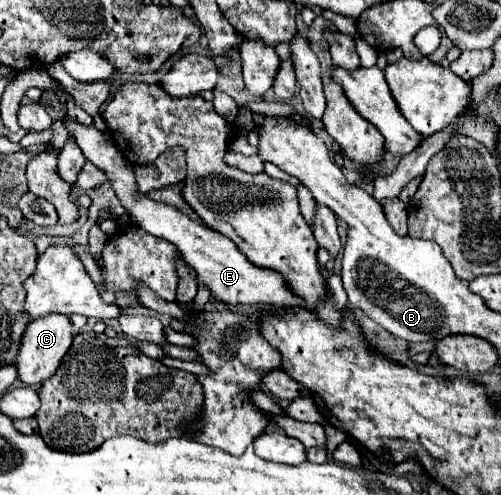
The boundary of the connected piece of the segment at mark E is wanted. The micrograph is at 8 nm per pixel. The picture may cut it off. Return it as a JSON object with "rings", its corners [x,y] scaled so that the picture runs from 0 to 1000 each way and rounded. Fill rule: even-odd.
{"rings":[[[126,232],[122,248],[134,257],[142,277],[150,277],[150,289],[162,297],[170,321],[210,349],[210,358],[222,370],[222,378],[230,382],[238,406],[253,422],[261,446],[273,451],[277,459],[285,459],[293,471],[345,491],[357,503],[357,511],[365,515],[365,523],[389,543],[397,580],[413,580],[421,588],[429,612],[445,616],[449,624],[465,624],[473,612],[537,612],[549,620],[585,620],[585,616],[601,612],[601,604],[589,600],[577,588],[577,580],[565,572],[565,560],[557,552],[529,547],[521,539],[493,531],[489,515],[473,503],[473,495],[457,479],[409,459],[405,451],[381,442],[377,434],[361,430],[349,418],[309,406],[297,394],[281,390],[269,370],[265,337],[250,325],[238,297],[230,297],[226,285],[214,285],[198,261],[162,253],[138,232]]]}

